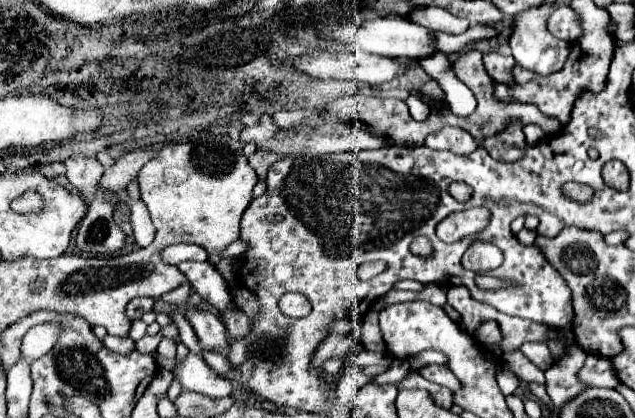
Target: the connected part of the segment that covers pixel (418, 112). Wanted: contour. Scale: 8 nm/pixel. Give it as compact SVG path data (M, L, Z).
M410 95L410 97L406 99L406 105L408 105L408 109L410 109L410 115L412 115L414 119L418 119L418 121L424 121L424 119L430 115L430 107L428 107L420 97Z

